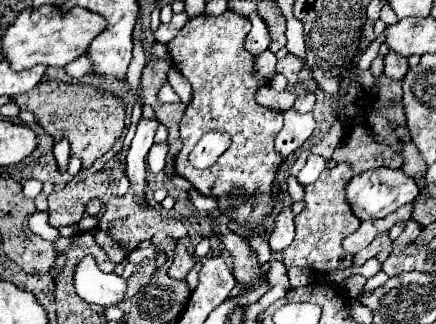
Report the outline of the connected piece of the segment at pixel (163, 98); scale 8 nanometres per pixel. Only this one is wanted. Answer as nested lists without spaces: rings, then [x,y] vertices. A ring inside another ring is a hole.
[[[163,83],[159,93],[157,93],[157,99],[161,103],[179,103],[179,95],[173,91],[173,87],[169,83]]]

